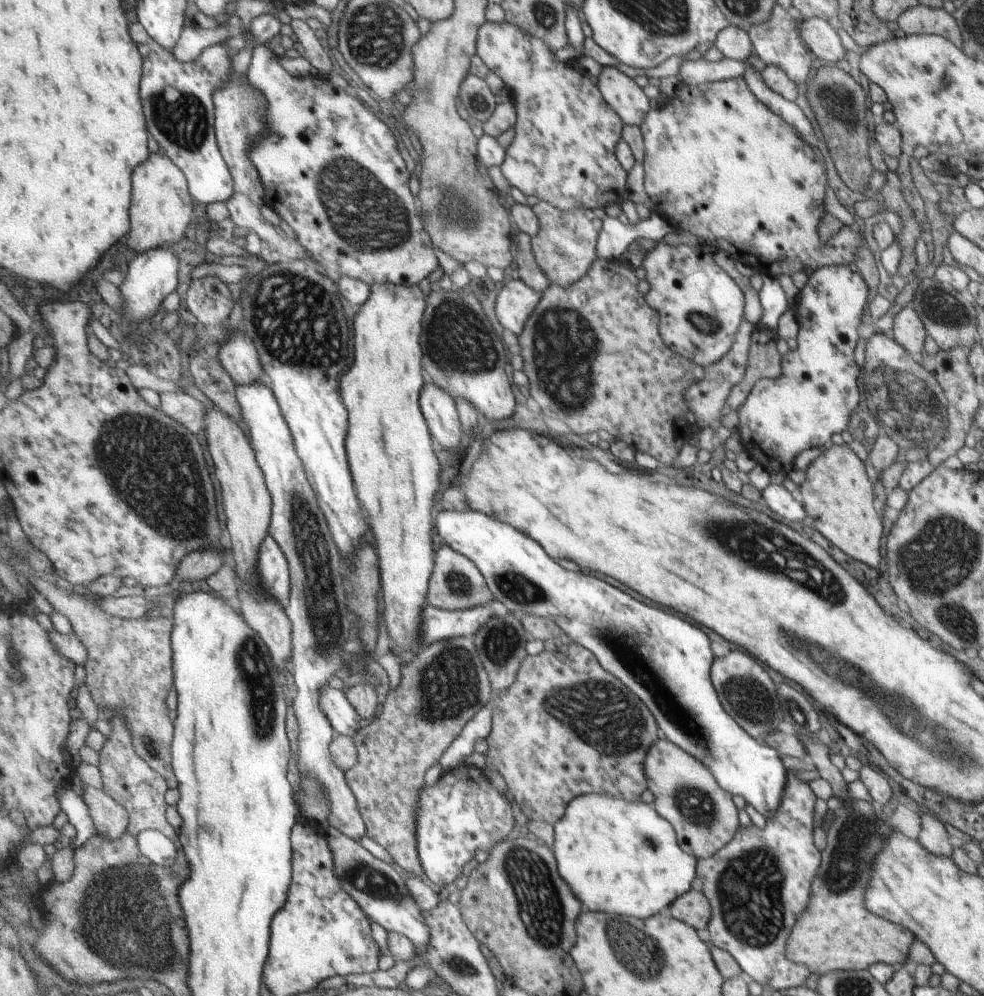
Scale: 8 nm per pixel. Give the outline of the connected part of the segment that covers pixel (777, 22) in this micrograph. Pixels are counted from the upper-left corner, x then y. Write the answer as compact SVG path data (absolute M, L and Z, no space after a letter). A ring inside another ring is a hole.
M780 5L775 6L771 12L769 22L760 22L747 28L746 33L752 44L754 52L765 64L773 67L779 67L795 84L800 82L809 82L809 74L813 74L813 51L805 46L801 40L800 26L801 22L796 16L793 8L783 9Z

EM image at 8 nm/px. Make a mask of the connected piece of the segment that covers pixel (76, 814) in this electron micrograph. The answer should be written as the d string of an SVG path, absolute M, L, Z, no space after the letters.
M68 784L59 788L58 799L70 824L76 829L76 836L69 842L70 845L75 848L83 846L93 835L97 834L87 803Z

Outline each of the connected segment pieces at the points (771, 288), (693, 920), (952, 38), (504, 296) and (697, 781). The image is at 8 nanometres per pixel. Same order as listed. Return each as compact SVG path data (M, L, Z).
M764 273L761 274L762 286L758 291L758 297L763 314L756 327L761 326L767 331L775 333L778 327L778 318L788 305L777 278Z
M691 889L681 897L677 897L667 912L687 926L692 926L695 930L703 930L710 917L710 904L705 900L702 892Z
M919 4L897 17L896 22L905 35L939 35L957 47L962 46L956 19L943 12L942 8L934 9Z
M520 278L509 280L496 296L494 310L499 324L517 336L522 331L525 318L537 306L539 298L540 294Z
M661 736L655 740L649 750L649 754L645 754L645 762L643 762L644 777L648 781L649 792L653 794L653 803L655 812L667 820L667 822L675 830L676 843L679 848L688 855L695 858L704 859L711 857L716 850L723 848L736 834L737 828L737 810L735 804L731 802L731 794L726 791L716 781L712 770L698 758L690 755L687 751L683 752L681 747L677 748L675 744L669 742Z

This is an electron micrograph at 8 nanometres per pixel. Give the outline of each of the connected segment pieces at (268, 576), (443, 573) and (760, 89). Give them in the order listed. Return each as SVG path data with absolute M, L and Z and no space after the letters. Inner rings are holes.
M270 534L260 548L258 574L265 592L285 608L289 604L292 589L289 561L276 538Z
M442 544L437 548L432 561L433 570L431 579L428 581L428 593L425 594L427 605L446 611L464 611L483 607L495 599L477 567L449 545Z
M746 60L743 61L745 70L742 77L748 82L749 90L753 91L757 99L763 102L763 105L771 111L771 113L784 119L789 126L792 126L798 133L801 133L806 139L815 142L813 130L803 112L793 102L785 100L781 95L773 92L765 83L760 71L755 71L753 66Z

